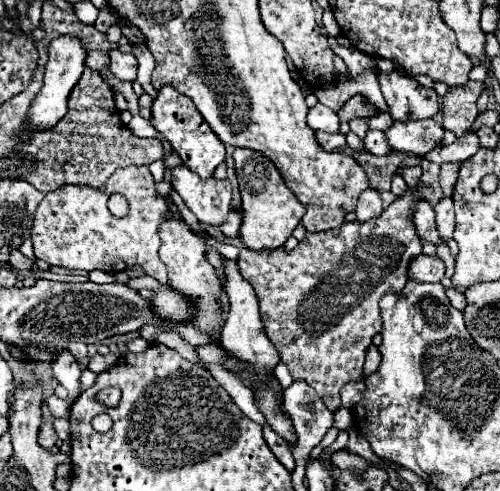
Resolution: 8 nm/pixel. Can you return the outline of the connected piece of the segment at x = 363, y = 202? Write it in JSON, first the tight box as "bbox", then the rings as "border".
{"bbox":[356,189,382,221],"border":[[[366,189],[360,199],[358,199],[358,205],[356,205],[356,217],[358,221],[368,221],[368,219],[374,219],[382,213],[382,199],[378,195],[376,189]]]}

